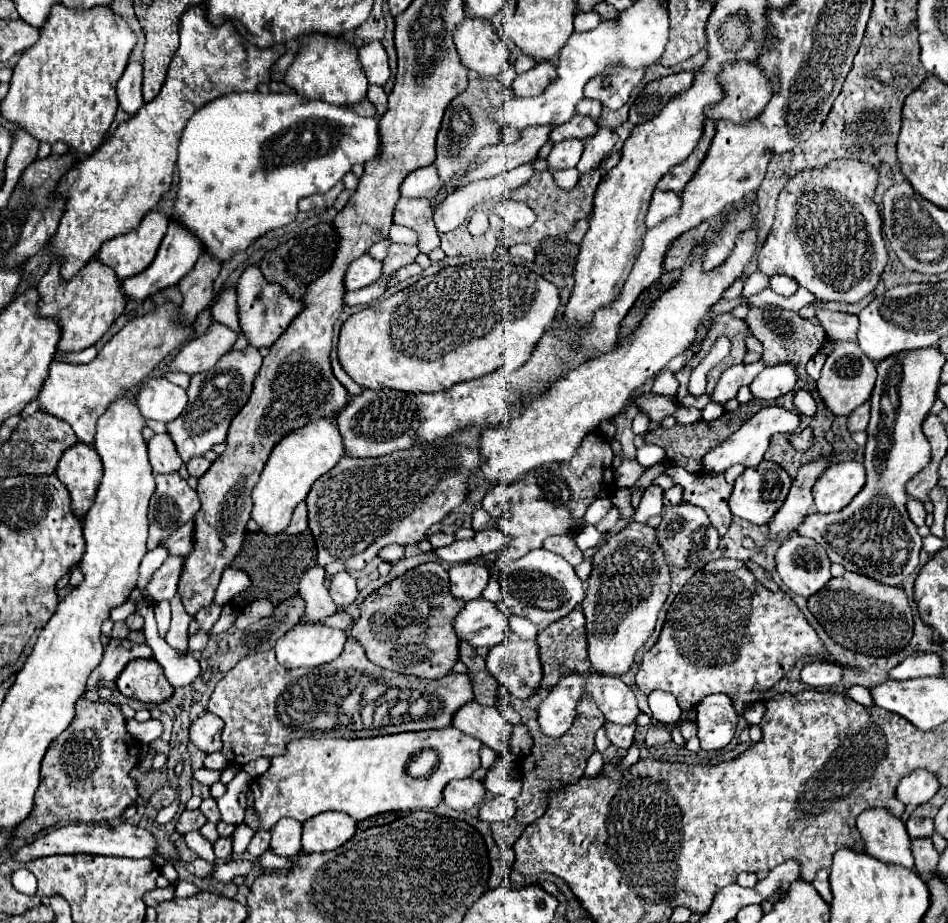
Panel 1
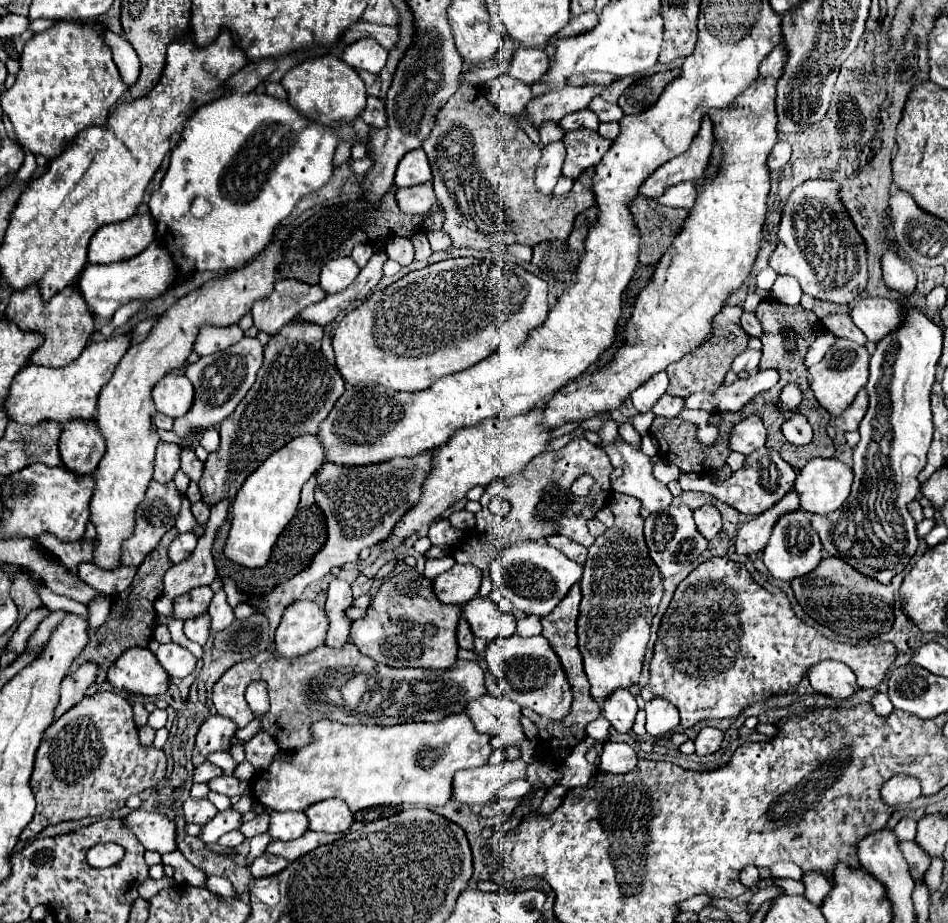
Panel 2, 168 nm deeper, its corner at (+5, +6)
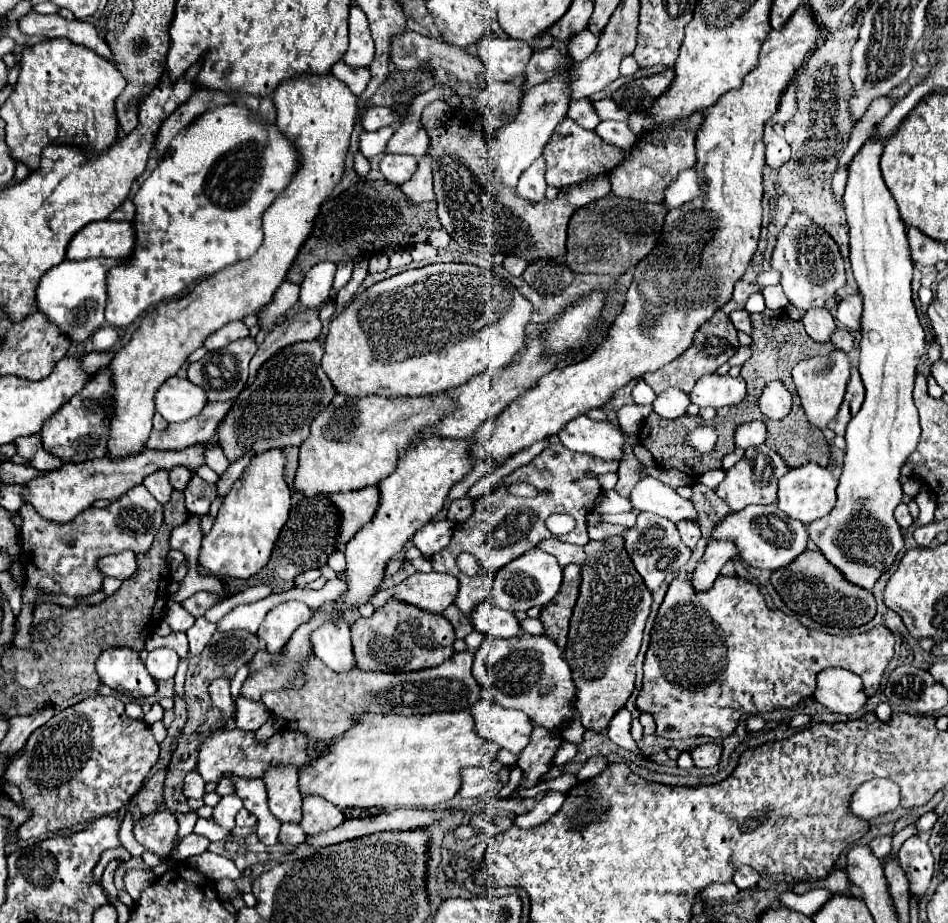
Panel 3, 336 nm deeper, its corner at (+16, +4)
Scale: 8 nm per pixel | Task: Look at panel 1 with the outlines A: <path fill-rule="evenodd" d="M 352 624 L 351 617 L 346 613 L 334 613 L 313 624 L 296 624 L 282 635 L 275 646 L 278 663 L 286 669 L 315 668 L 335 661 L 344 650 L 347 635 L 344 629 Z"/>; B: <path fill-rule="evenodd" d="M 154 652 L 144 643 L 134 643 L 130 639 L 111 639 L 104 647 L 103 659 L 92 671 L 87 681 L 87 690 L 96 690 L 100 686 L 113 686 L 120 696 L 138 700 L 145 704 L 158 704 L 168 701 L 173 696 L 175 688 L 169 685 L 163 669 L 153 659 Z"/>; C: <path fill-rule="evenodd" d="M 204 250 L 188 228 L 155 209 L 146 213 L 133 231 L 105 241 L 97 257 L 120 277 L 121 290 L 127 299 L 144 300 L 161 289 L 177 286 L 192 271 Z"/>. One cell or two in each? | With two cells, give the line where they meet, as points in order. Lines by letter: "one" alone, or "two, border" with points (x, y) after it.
A: two, border (317, 622), (330, 626), (343, 630)
B: two, border (152, 658), (134, 658), (119, 673), (113, 686)
C: two, border (170, 217), (151, 263), (143, 271), (121, 280)

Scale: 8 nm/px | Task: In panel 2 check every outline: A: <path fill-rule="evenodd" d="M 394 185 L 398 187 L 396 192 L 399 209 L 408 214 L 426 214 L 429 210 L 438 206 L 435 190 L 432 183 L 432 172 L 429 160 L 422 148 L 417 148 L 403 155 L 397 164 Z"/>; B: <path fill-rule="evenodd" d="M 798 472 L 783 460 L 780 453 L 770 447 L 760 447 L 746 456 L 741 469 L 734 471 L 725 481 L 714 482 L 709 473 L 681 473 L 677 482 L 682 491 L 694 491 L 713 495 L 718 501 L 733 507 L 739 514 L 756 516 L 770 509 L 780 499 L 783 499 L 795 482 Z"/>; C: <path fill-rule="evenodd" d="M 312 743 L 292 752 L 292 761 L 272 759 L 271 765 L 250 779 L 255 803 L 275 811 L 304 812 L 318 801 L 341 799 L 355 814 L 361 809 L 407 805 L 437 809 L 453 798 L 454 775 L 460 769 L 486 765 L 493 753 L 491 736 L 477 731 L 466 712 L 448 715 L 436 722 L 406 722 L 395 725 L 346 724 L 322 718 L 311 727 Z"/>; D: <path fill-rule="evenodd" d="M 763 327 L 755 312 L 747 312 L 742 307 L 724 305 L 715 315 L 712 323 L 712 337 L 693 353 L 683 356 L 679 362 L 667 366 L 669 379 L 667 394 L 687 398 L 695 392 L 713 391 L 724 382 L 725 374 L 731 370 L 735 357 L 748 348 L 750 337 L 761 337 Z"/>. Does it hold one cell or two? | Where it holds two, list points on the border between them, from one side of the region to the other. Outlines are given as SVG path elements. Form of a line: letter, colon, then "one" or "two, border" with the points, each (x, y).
A: two, border (431, 181), (427, 180), (421, 184), (398, 188)
B: one
C: one
D: two, border (744, 311), (739, 318), (739, 322), (750, 336)

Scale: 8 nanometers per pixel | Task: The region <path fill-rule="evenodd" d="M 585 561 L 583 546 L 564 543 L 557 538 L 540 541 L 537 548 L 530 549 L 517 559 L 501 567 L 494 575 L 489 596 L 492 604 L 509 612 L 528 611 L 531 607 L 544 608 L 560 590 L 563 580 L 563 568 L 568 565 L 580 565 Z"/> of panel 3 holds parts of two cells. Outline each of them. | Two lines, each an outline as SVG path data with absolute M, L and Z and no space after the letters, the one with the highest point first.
M550 538L545 541L540 541L537 548L545 551L545 553L553 555L562 568L566 568L568 565L573 564L582 566L582 563L585 561L583 546L564 543L557 540L557 538Z
M534 548L509 561L496 572L489 596L493 605L513 613L528 611L531 607L544 608L560 590L562 580L563 568L556 558L539 548Z

